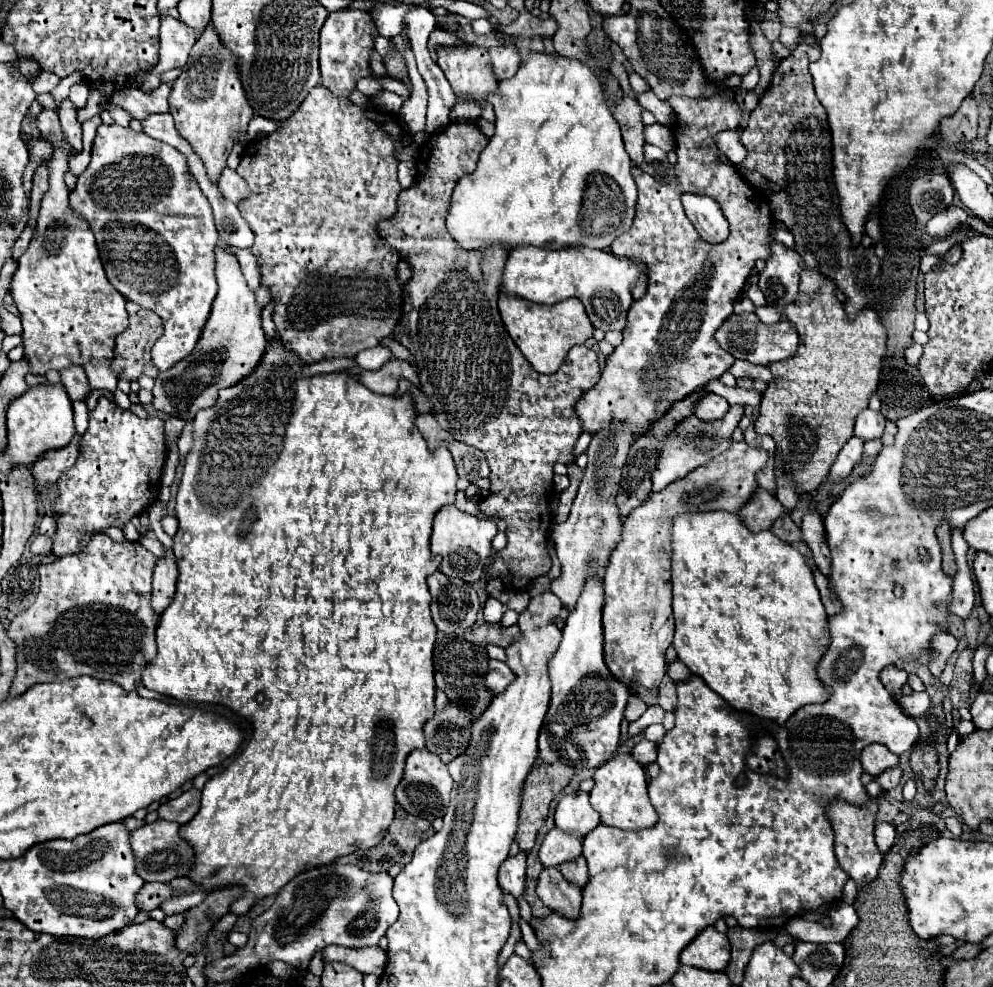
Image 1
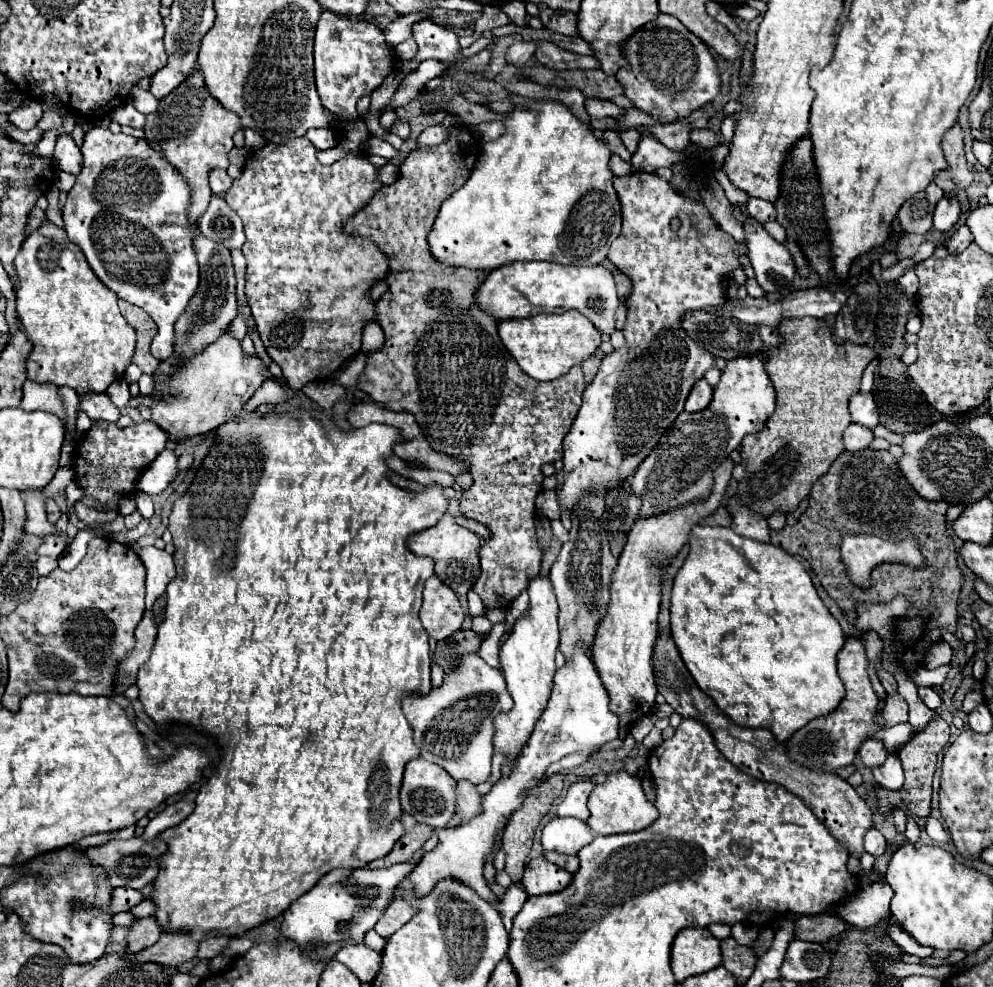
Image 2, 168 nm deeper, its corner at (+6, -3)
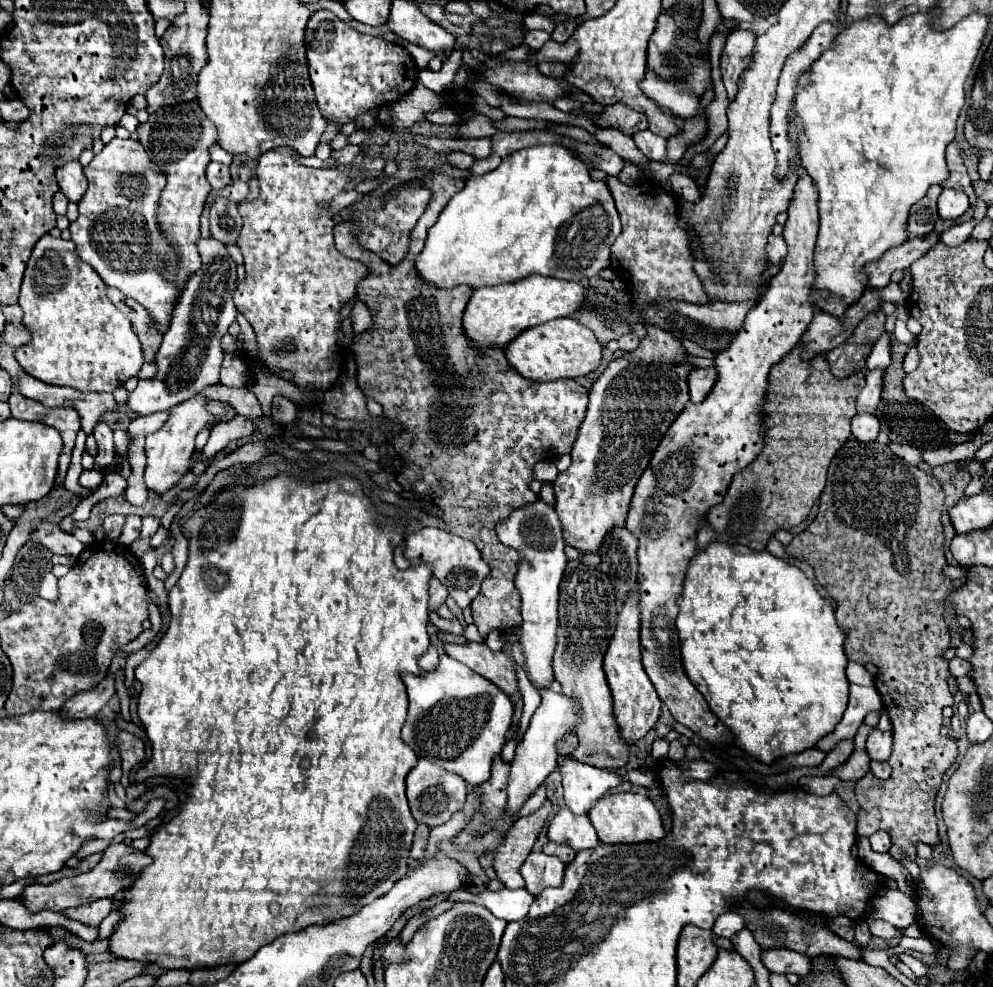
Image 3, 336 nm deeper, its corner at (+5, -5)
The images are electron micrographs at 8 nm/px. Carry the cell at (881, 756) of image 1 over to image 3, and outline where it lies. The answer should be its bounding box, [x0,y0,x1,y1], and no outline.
[867,729,893,761]

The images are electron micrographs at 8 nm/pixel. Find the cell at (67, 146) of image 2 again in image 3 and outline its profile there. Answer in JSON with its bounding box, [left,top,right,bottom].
[57,161,87,203]

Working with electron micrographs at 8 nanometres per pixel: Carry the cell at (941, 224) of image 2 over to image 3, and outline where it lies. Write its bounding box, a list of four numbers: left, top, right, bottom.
[939,189,969,219]

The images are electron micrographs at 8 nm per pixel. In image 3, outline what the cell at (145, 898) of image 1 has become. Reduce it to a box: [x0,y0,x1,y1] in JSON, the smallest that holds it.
[63,899,111,927]

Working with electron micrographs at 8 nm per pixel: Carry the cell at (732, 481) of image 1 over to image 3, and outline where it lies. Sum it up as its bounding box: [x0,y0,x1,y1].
[603,593,661,745]

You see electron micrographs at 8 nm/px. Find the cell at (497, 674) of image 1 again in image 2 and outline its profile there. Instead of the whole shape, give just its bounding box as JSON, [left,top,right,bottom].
[402,655,512,783]

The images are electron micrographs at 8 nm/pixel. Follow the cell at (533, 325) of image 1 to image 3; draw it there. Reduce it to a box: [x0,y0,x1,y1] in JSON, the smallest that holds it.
[505,317,601,383]

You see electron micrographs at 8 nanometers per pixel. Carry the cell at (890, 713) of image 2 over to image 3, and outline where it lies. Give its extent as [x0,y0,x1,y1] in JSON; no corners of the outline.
[829,725,871,781]

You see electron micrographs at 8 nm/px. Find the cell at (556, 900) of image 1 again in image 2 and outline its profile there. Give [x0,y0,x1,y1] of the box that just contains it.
[522,857,572,895]

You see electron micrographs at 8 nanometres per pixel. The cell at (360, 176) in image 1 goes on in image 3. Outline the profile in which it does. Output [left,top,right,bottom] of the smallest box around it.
[235,147,367,391]

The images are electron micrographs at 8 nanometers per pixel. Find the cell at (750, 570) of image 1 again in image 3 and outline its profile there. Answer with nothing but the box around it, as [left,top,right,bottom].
[677,543,849,765]

